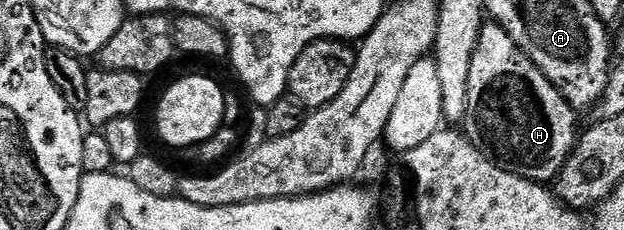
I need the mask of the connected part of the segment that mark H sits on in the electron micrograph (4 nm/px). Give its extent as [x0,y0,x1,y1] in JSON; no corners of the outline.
[462,22,578,185]

